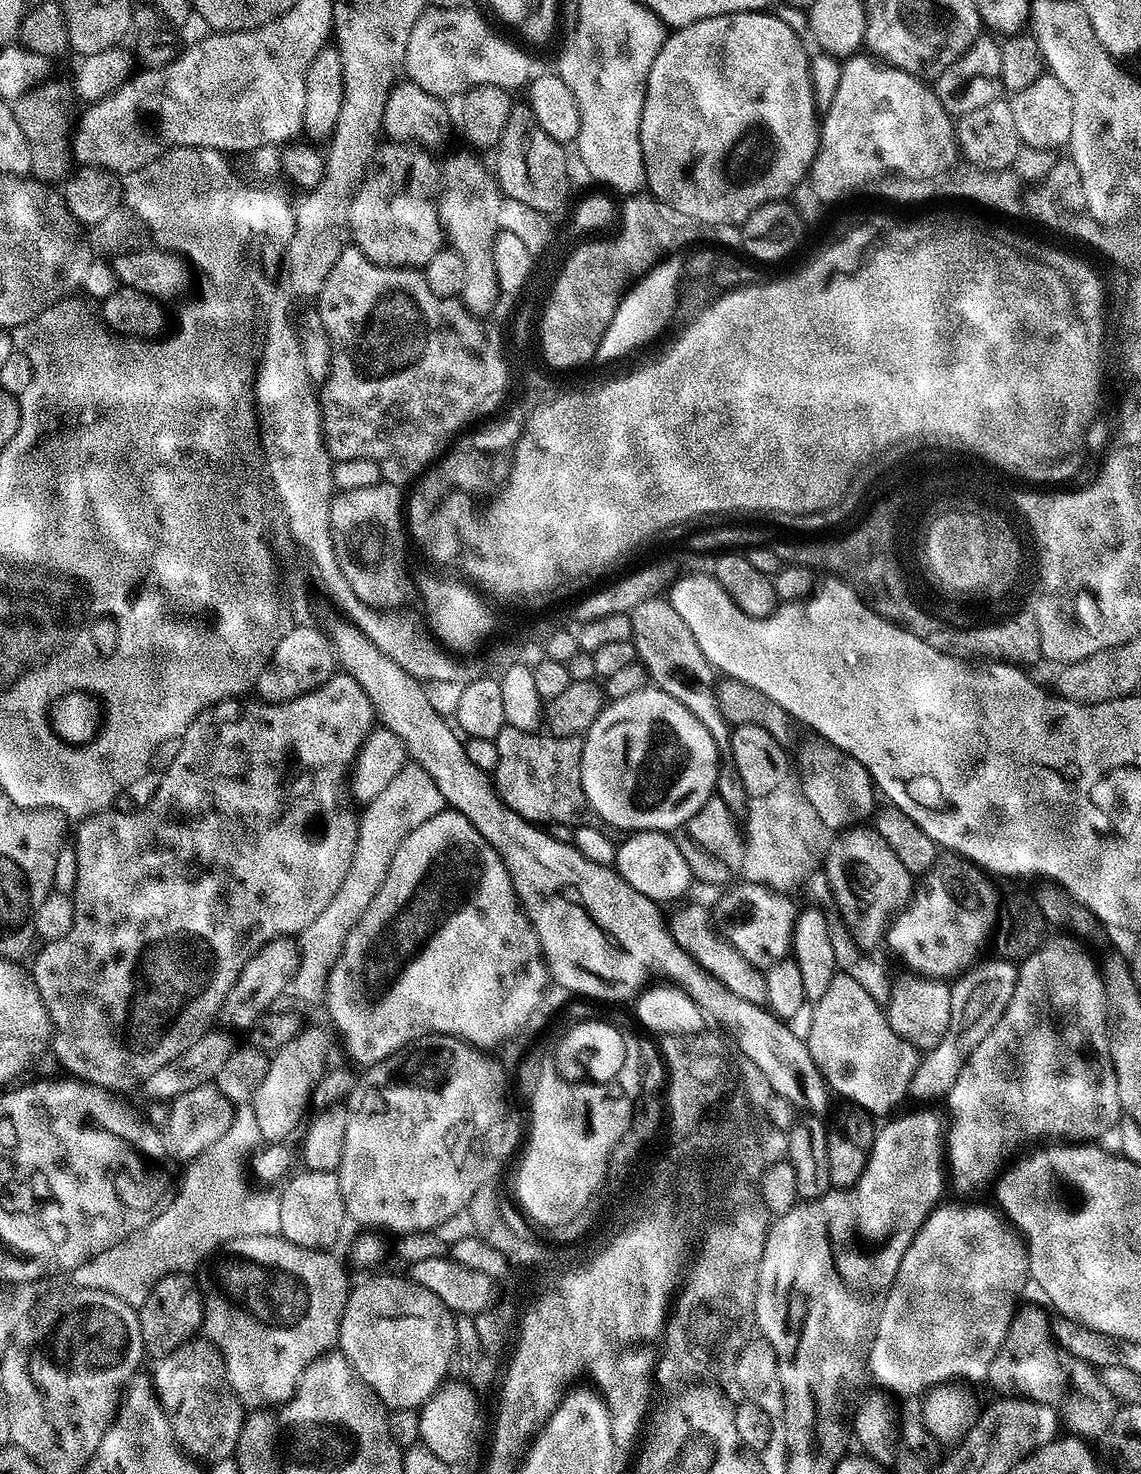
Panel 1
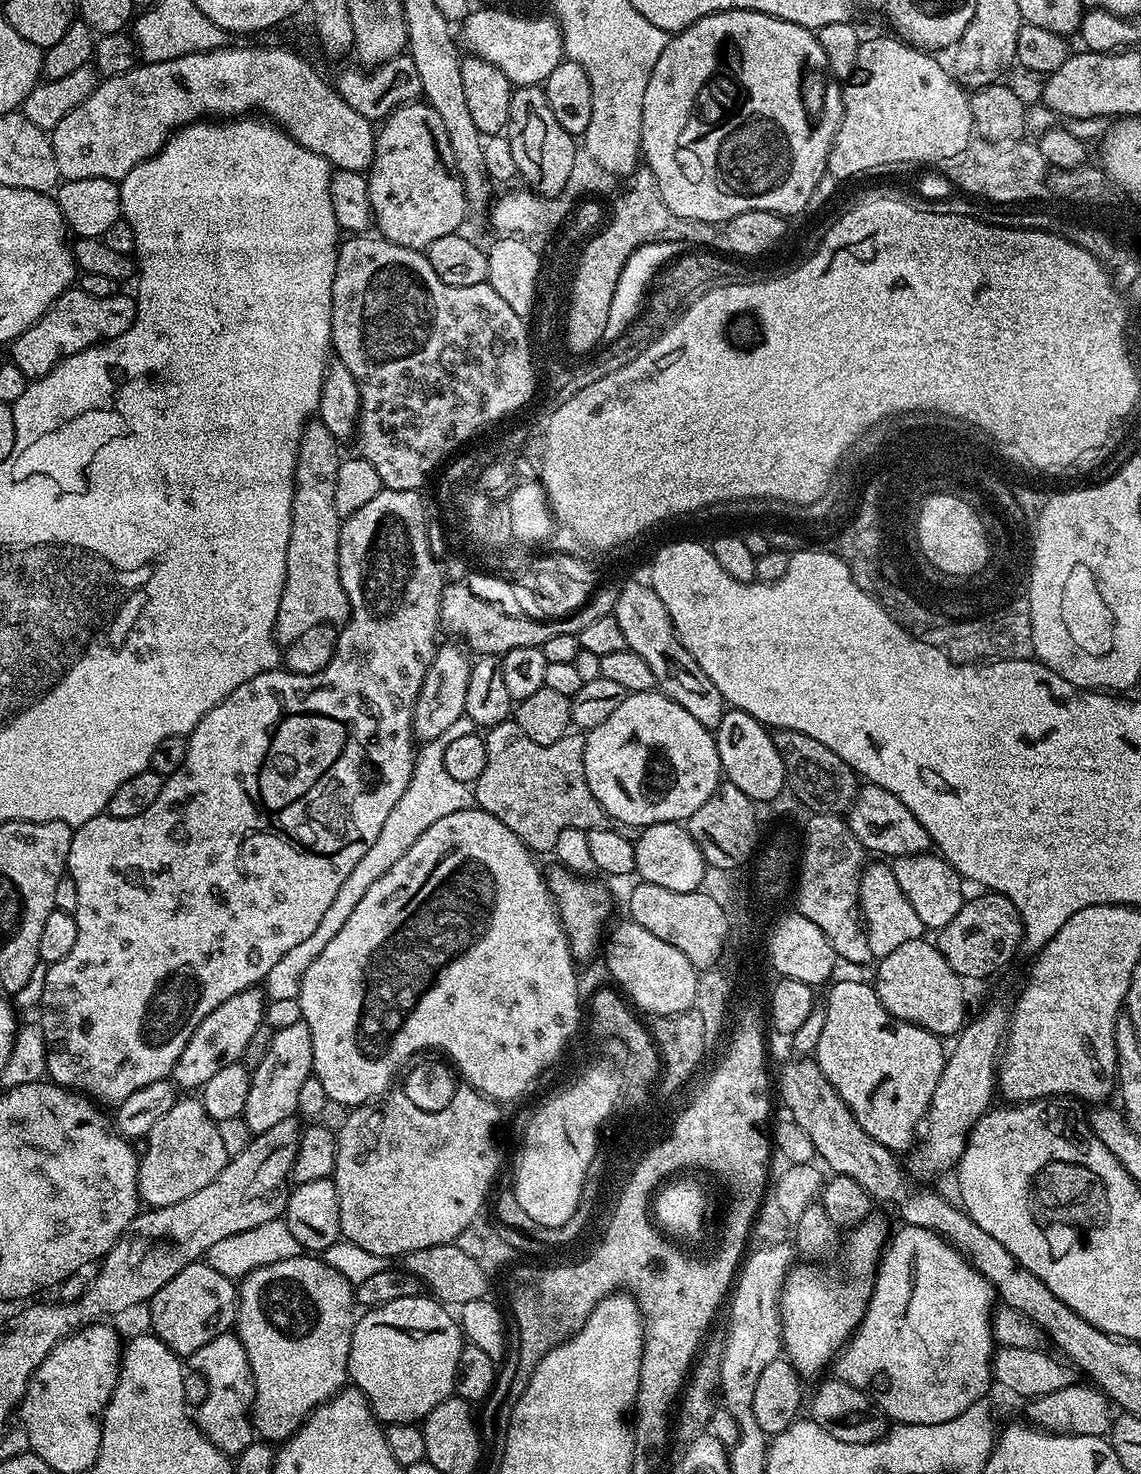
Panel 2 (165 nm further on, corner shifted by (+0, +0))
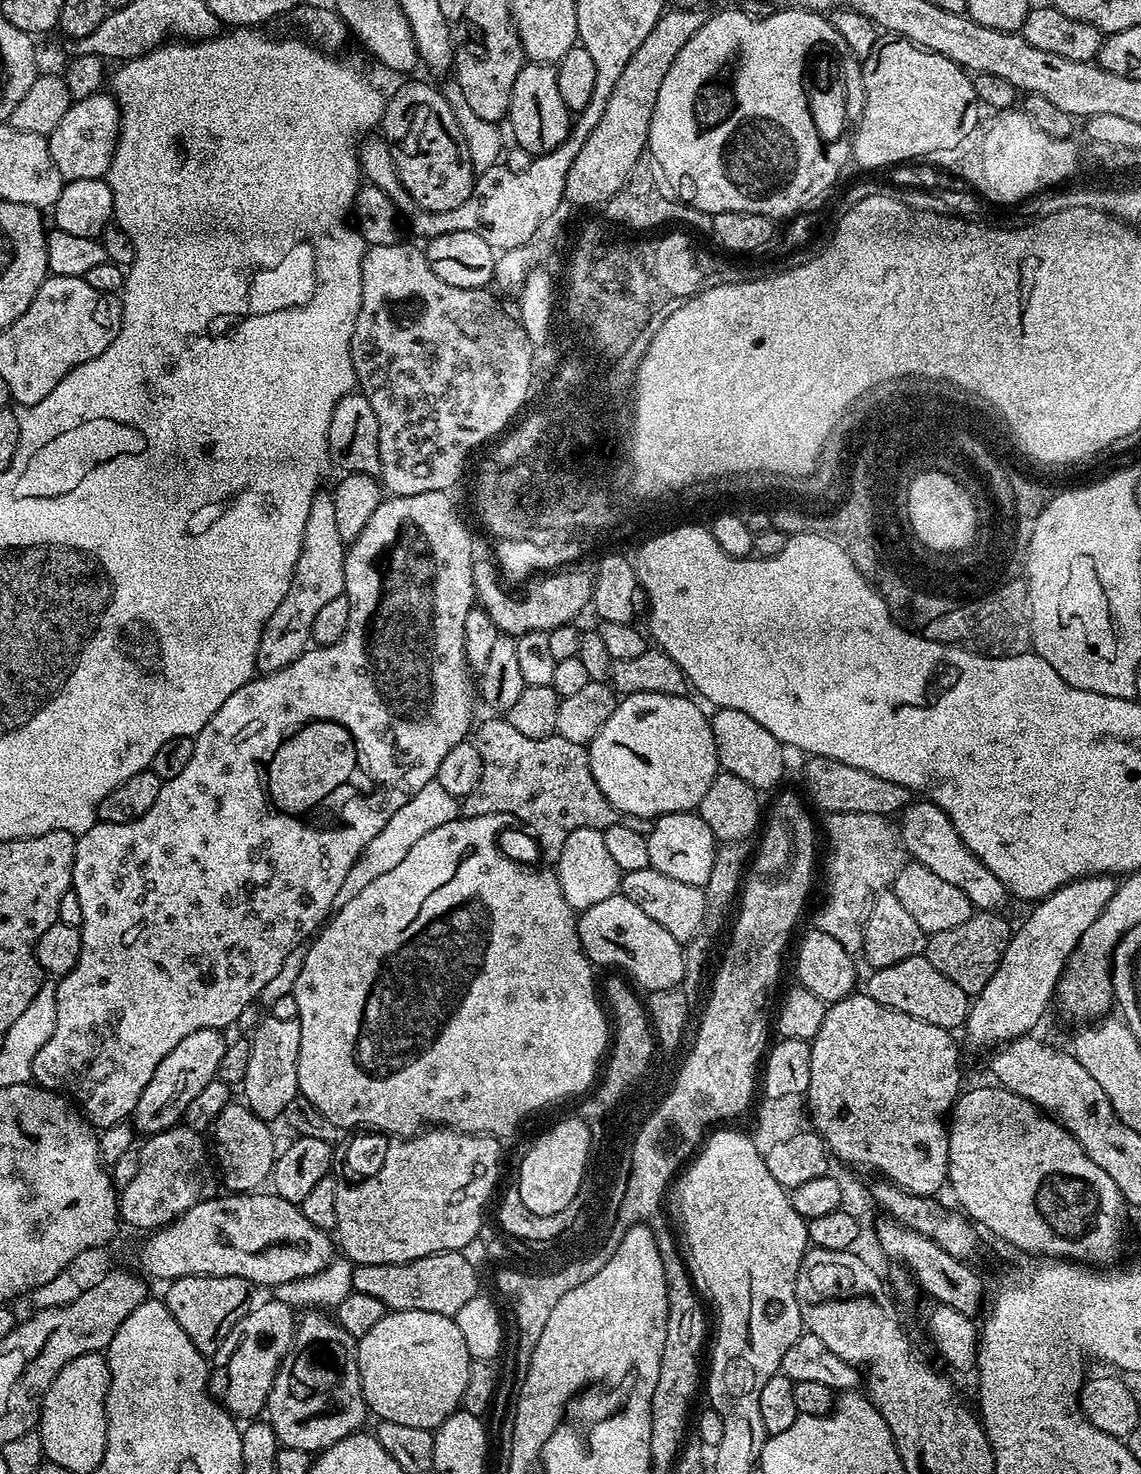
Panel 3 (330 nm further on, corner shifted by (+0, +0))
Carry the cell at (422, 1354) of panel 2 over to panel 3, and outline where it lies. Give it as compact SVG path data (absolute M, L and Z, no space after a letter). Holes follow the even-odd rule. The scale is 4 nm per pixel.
M406 1309L404 1311L389 1311L378 1322L374 1322L374 1327L366 1330L366 1334L356 1341L356 1361L358 1362L358 1374L360 1375L360 1385L364 1395L364 1403L368 1405L368 1411L377 1421L399 1422L406 1426L422 1426L423 1428L434 1430L452 1412L461 1407L460 1399L466 1390L466 1378L470 1374L470 1357L466 1350L466 1342L462 1338L462 1333L458 1331L455 1319L451 1316L443 1316L440 1313L428 1313L426 1310Z

